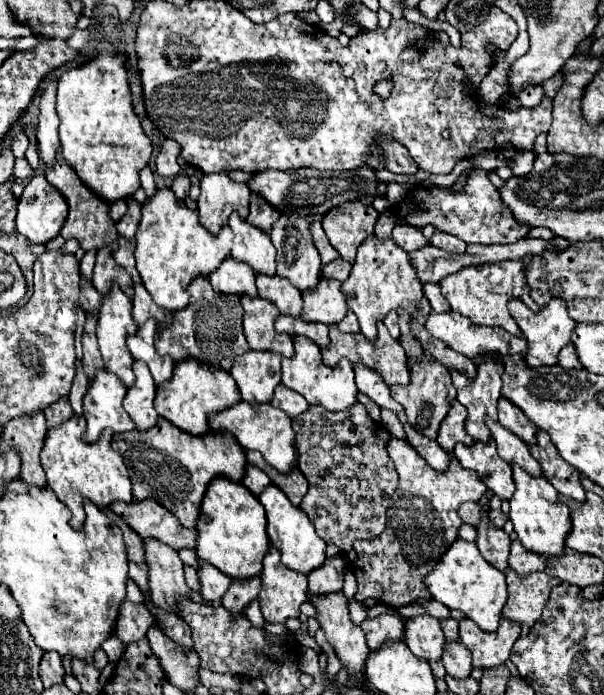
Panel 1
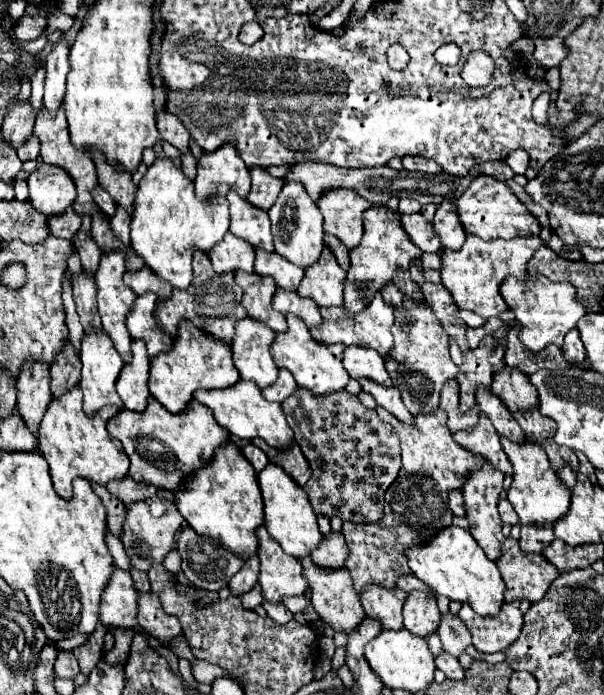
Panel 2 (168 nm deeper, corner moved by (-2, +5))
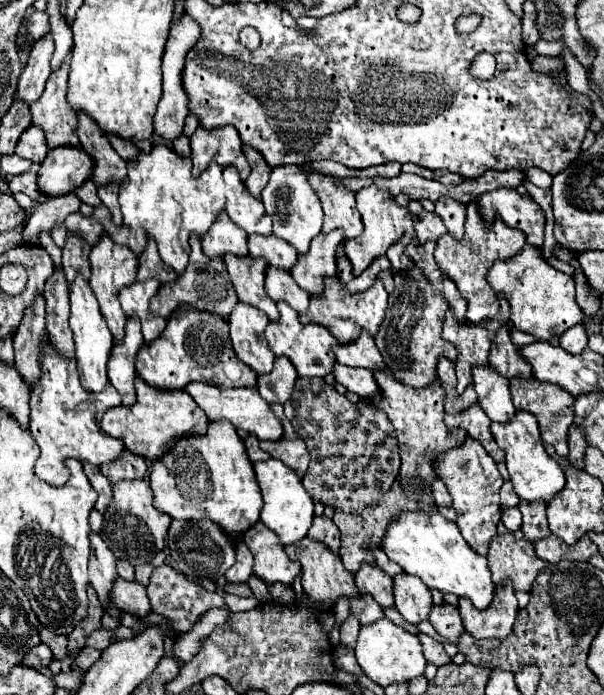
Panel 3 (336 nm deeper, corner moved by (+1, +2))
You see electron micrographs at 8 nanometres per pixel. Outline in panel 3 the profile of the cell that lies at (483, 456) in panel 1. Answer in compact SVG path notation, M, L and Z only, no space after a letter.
M471 404L469 408L461 410L459 414L455 416L449 416L447 414L447 424L449 426L465 426L467 434L475 440L479 440L483 444L483 448L487 450L487 454L495 460L495 462L503 462L505 460L505 452L497 446L491 430L489 430L489 424L491 420L487 418L487 414L483 412L483 408L477 404Z

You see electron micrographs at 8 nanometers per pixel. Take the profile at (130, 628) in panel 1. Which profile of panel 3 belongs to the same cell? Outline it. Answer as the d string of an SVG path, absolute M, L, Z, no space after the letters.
M91 532L89 540L91 540L89 582L97 590L101 604L109 604L109 586L113 584L113 578L117 578L117 568L115 568L117 560L97 532Z

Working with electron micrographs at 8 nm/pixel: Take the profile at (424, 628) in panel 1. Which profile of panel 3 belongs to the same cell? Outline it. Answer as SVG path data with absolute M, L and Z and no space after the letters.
M407 572L397 574L393 578L393 594L395 594L395 606L407 622L419 624L429 618L433 602L431 602L431 592L421 582L421 578L411 576Z

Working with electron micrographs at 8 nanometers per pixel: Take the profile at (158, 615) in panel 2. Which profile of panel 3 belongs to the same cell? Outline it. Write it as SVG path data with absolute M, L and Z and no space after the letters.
M115 578L111 592L109 592L109 600L123 612L129 612L137 618L143 618L151 612L151 604L145 592L145 586L139 582L129 582L123 578Z

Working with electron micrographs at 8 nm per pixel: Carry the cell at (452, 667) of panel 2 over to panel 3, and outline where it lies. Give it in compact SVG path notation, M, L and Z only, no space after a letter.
M417 634L419 636L419 640L423 642L423 650L425 650L425 658L429 660L429 662L433 662L435 666L443 666L443 664L449 664L451 662L451 658L447 656L447 652L443 650L443 644L441 642L437 642L435 638L431 638L431 636L427 636L427 634Z

